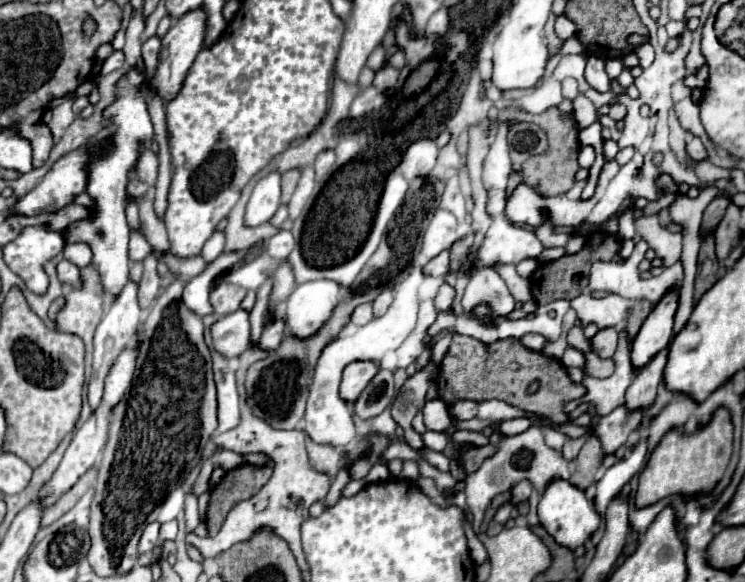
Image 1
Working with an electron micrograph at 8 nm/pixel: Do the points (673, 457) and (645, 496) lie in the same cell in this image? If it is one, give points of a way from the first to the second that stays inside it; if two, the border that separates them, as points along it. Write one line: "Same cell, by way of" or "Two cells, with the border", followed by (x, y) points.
Same cell, by way of (665, 479)

